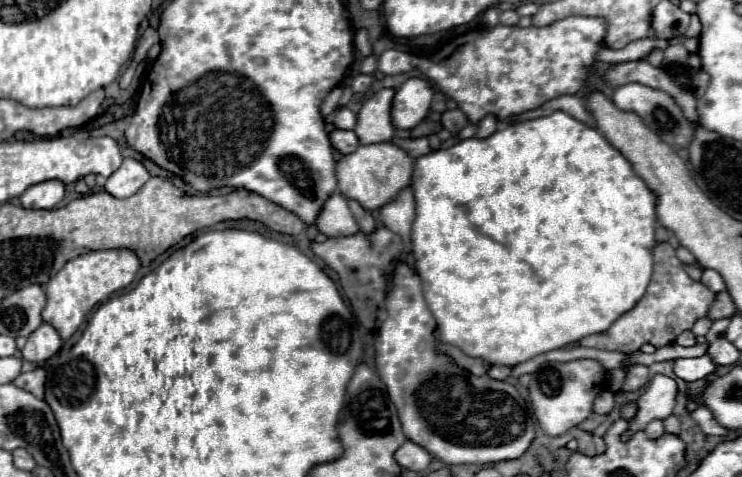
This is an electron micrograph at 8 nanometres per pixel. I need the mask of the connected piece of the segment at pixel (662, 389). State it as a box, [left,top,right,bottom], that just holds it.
[622,375,676,441]

